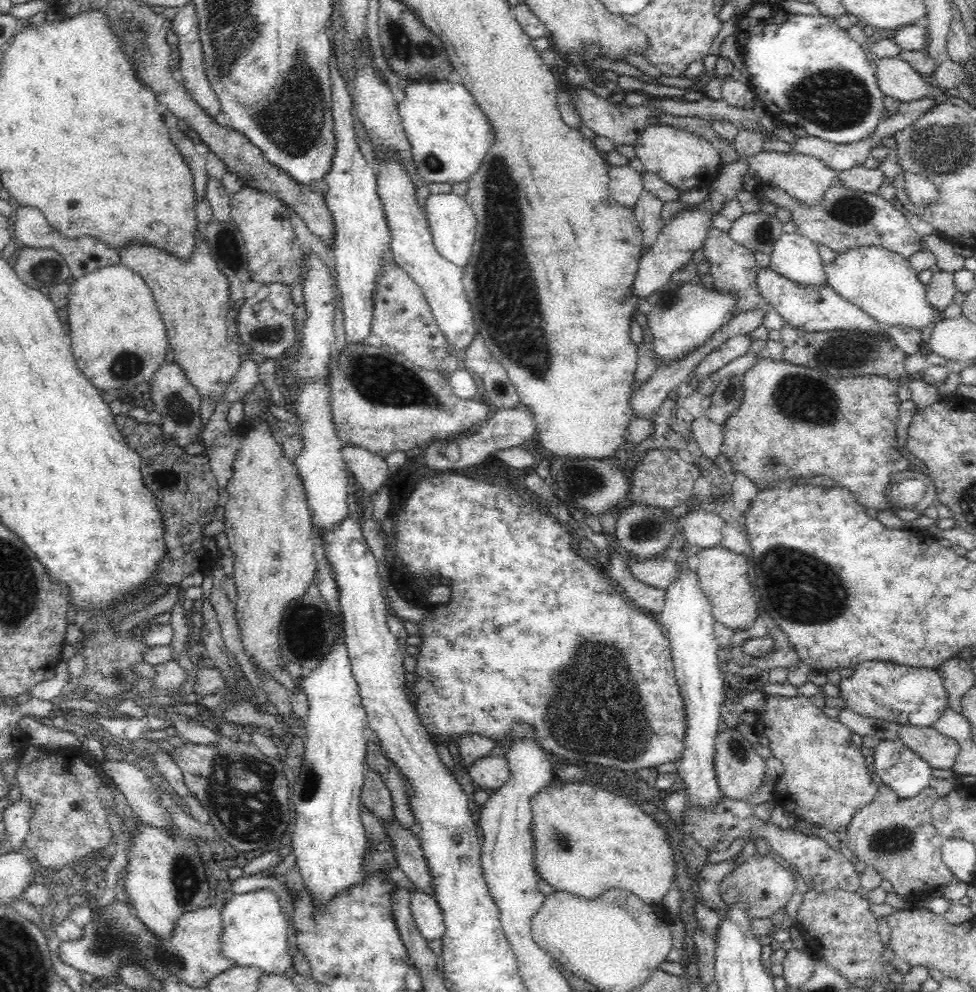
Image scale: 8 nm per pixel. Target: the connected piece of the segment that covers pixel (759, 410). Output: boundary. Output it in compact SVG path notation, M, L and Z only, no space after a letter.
M766 354L756 361L754 368L749 368L742 375L743 400L740 405L721 425L724 440L721 446L721 454L730 462L734 474L740 473L746 478L764 484L780 484L782 480L800 480L800 478L810 478L810 476L826 476L836 482L840 482L842 487L846 487L853 498L863 507L874 508L879 512L890 511L894 509L894 503L885 495L886 490L891 486L890 478L898 472L908 472L915 461L908 455L902 453L898 447L896 438L896 426L898 426L898 416L900 414L900 398L898 397L898 386L884 376L849 376L849 377L832 377L821 370L807 368L804 366L787 364L787 362L774 362Z

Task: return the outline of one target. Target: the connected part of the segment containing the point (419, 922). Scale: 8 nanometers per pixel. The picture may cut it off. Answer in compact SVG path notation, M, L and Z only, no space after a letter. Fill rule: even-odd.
M415 891L411 896L410 908L416 927L428 942L436 941L443 936L445 922L437 899Z

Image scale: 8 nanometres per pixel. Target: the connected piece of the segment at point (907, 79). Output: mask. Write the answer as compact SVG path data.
M881 58L873 62L879 90L886 97L912 102L933 94L933 87L926 81L926 76L916 72L908 62L901 58Z

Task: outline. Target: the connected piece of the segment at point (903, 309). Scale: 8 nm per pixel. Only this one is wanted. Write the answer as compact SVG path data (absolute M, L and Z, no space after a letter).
M876 245L848 248L840 252L836 260L825 266L827 284L852 304L875 318L882 326L900 326L922 331L941 321L942 311L929 305L926 284L918 279L918 273L910 267L908 259L890 249Z

